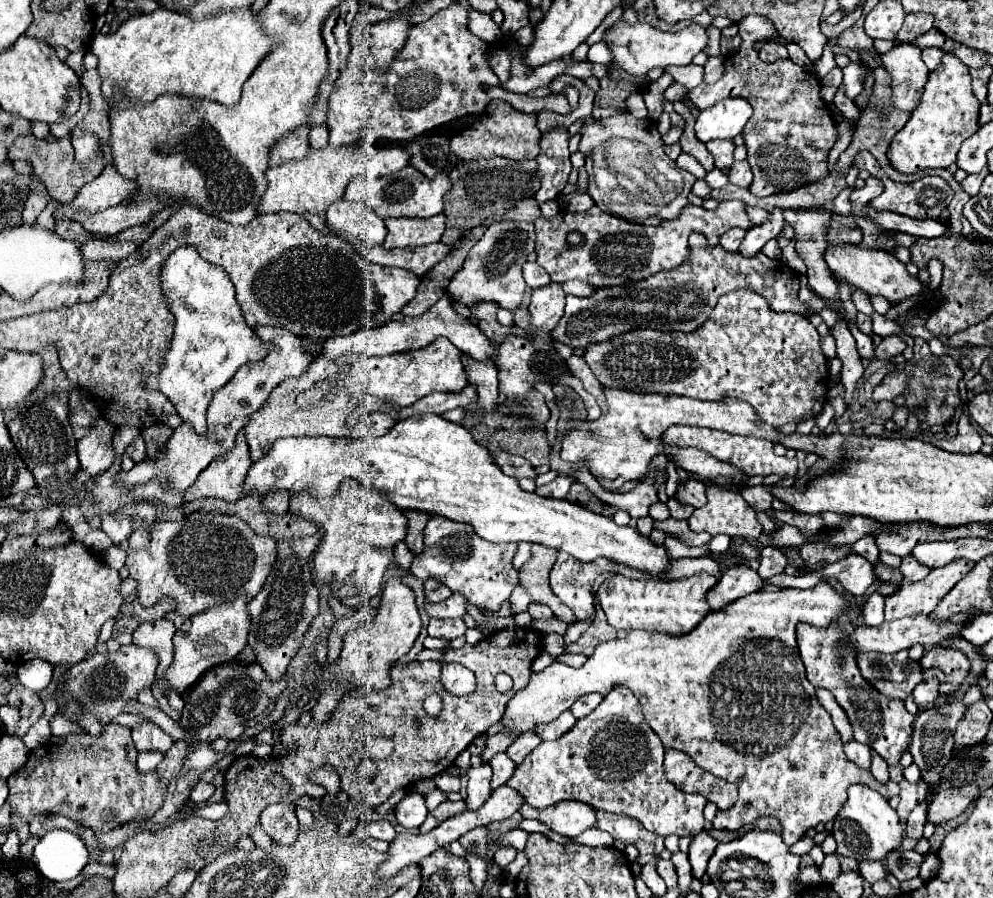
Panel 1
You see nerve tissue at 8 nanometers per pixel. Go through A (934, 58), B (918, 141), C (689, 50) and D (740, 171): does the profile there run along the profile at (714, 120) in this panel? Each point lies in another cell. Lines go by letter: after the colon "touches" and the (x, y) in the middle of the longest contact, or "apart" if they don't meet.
A: apart
B: apart
C: apart
D: apart

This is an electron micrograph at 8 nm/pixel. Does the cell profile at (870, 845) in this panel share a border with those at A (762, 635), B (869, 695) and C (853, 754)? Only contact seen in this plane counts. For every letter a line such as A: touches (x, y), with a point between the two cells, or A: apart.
A: touches (863, 784)
B: apart
C: apart

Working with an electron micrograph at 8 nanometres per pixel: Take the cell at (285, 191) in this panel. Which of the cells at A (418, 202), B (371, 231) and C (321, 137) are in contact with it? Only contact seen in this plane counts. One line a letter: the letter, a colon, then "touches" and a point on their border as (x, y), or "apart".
A: touches (391, 172)
B: touches (334, 202)
C: touches (319, 148)

